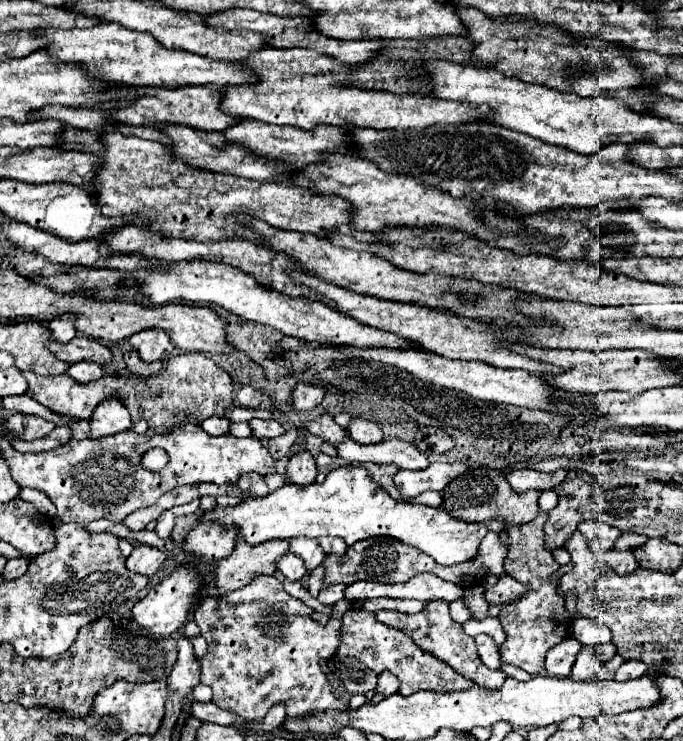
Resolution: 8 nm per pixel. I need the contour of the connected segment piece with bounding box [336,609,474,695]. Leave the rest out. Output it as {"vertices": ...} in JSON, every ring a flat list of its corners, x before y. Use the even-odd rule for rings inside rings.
{"vertices":[[350,609,344,613,342,621,342,643,338,647,336,657,356,657,366,667,370,667,374,673,382,673,384,669,392,671,400,679,400,695,412,695,418,691,456,691,456,689,468,689,474,683,452,671,446,663,440,663,430,653,424,653,420,647,414,645,410,637,406,637,402,631,384,627,380,621,374,619,374,613,362,611,362,609]]}

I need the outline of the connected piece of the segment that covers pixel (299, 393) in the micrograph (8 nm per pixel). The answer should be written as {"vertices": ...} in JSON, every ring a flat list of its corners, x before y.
{"vertices":[[298,383,292,391,292,407,296,411,310,411,316,405,320,405,322,397,326,395,326,391,314,383]]}

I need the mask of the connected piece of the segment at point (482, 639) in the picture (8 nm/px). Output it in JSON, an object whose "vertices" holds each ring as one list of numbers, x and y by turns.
{"vertices":[[476,635,474,641,476,641,478,655,480,655,482,663,488,669,500,669,500,653,498,653,498,645,492,641,492,637,488,637,488,635]]}

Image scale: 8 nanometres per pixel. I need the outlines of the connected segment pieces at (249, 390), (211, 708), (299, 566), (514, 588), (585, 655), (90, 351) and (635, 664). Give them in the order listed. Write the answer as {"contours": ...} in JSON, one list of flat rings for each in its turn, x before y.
{"contours":[[[242,383,240,389,238,389,238,393,236,393,238,405,246,407,246,409,258,409,260,397,262,397,262,393,258,389,254,389,250,383]],[[192,701,190,705,190,713,202,721,212,721,212,723,218,723,218,725,236,725,238,719,236,715,228,713,228,711,222,711,220,707,216,707,214,703,200,703,200,701]],[[286,553,276,561,276,569,284,573,284,577,288,581,300,581,306,575,306,567,302,563,302,559,298,555]],[[504,575,498,579,498,583,494,587,486,589,484,599,490,605,504,605,504,603,512,603,514,599,520,599,520,595,524,595,524,591,528,591,528,585,516,583,516,579,512,579,510,575]],[[582,647,572,667,572,679,592,679,600,669,600,661,594,655,594,647]],[[74,337,70,343,62,345,58,341,50,341,50,351,66,363,78,363,78,361,92,361,98,365,108,365,112,359,112,351,90,337]],[[626,661,624,665,618,667,614,679,616,681,628,681,628,679,634,679,634,677,644,675,644,671,646,671,646,665,642,661]]]}

